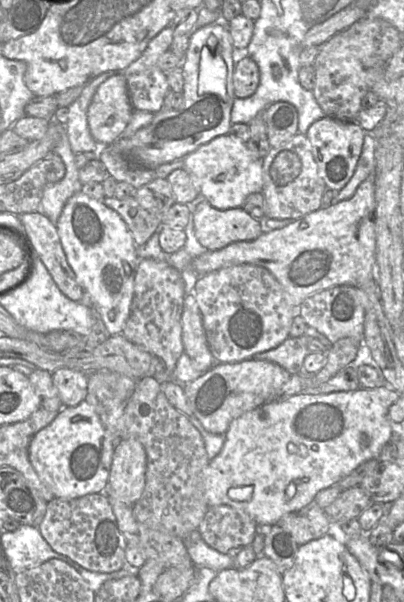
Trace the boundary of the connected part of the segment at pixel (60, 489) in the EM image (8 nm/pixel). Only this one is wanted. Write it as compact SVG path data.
M86 400L76 406L64 406L54 420L38 431L30 440L29 460L40 479L56 498L76 498L91 493L104 493L108 483L114 446L110 443L104 426L92 405Z

